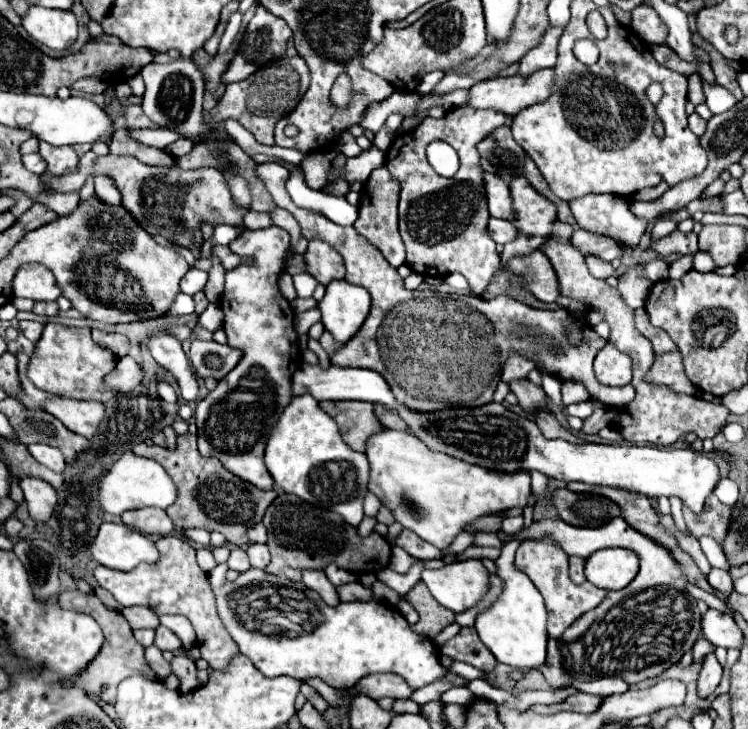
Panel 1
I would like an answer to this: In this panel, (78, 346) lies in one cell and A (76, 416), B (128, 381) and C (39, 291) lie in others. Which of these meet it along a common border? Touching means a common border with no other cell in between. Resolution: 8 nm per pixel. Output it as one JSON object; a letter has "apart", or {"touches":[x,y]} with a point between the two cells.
{"A":{"touches":[82,399]},"B":{"touches":[106,374]},"C":"apart"}

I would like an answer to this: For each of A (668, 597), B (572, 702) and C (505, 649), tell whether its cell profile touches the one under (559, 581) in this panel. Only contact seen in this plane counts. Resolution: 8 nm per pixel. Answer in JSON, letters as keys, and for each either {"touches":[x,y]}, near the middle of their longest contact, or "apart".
{"A":{"touches":[579,618]},"B":"apart","C":{"touches":[538,591]}}

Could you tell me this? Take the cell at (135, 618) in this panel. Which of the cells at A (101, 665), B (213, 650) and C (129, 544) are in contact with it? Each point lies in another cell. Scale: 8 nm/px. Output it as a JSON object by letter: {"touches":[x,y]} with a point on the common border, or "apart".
{"A":{"touches":[126,619]},"B":{"touches":[143,606]},"C":"apart"}

